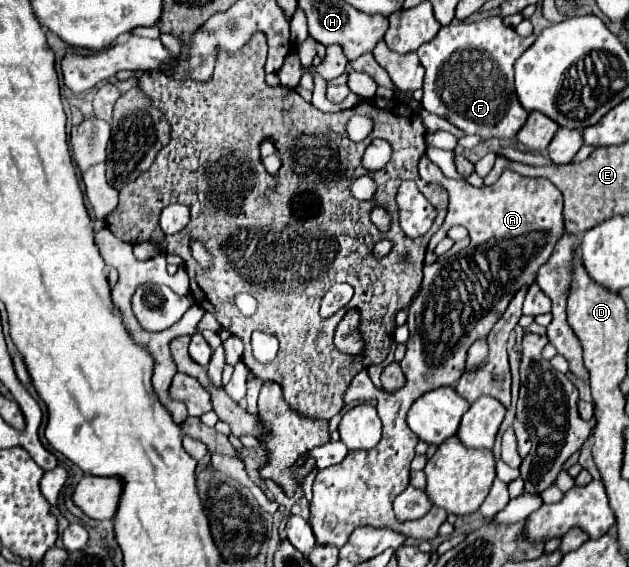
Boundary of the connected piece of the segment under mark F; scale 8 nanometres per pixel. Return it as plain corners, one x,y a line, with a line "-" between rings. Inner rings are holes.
486,17
472,23
450,23
438,31
438,35
424,43
418,49
418,57
422,67
426,69
424,75
424,97
422,107
434,115
448,119
452,125
462,129
466,135
480,135
482,139
498,137
498,139
512,139
526,123
528,111
520,107
518,95
514,91
514,61
536,41
536,35
520,37
512,27
504,25
502,17

